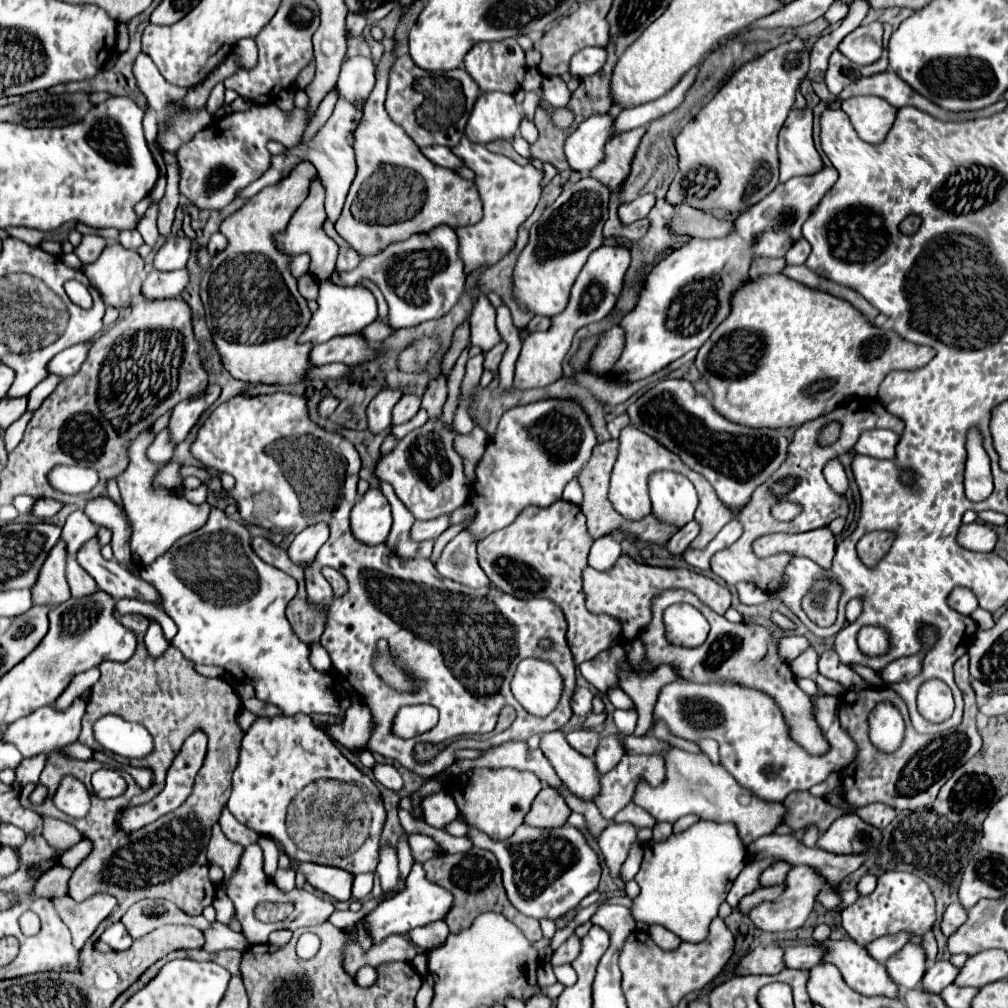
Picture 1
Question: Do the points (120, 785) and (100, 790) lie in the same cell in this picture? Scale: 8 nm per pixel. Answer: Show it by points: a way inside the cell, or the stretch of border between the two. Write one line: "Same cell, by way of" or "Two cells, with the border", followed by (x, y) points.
Same cell, by way of (113, 792)

